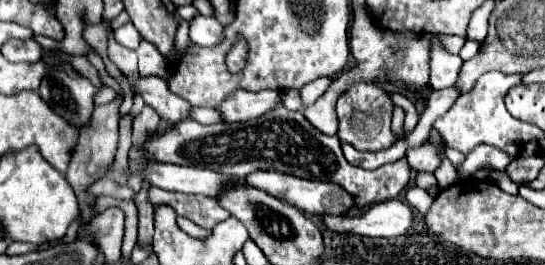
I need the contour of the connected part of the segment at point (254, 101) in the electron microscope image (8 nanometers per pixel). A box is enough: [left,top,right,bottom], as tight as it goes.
[215,88,279,122]

